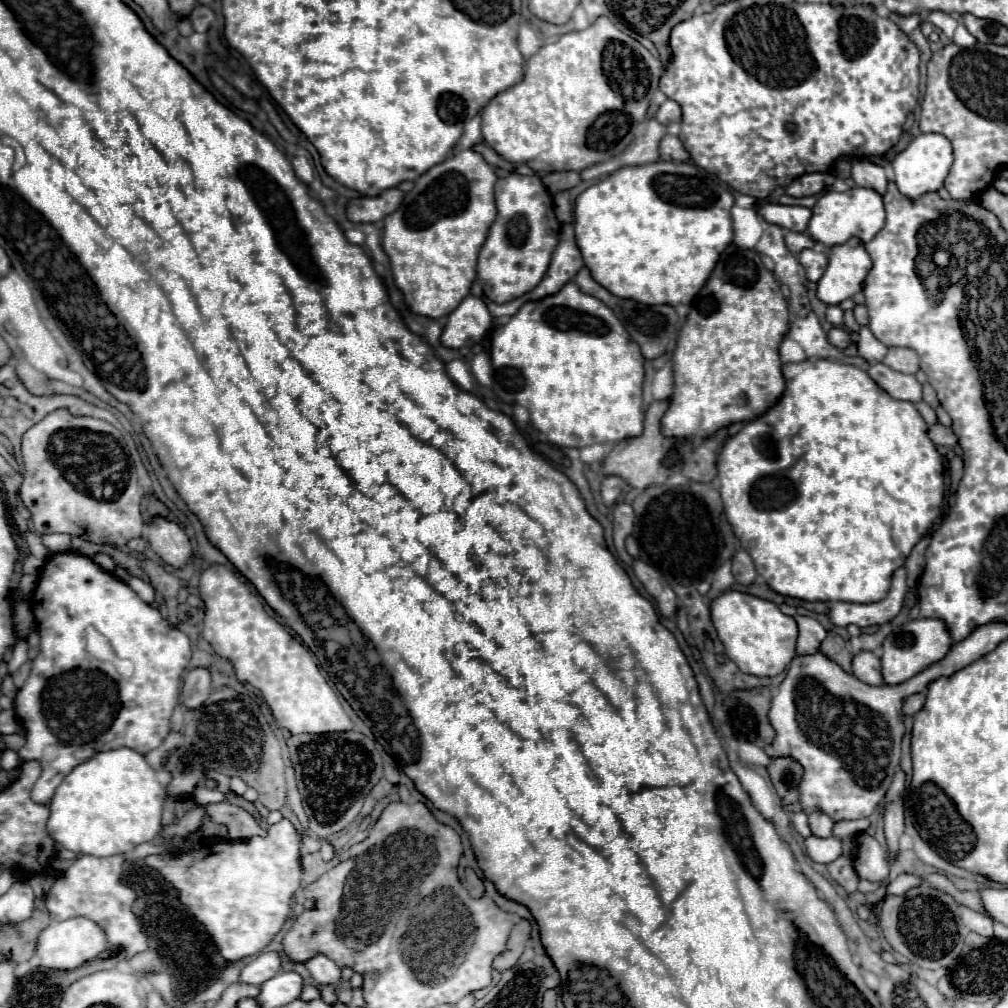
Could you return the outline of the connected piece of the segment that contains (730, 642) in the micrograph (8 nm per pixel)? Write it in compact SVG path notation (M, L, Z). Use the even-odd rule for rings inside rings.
M729 590L713 600L711 618L717 628L719 640L725 646L725 654L745 674L753 674L759 678L777 676L797 656L795 652L799 634L797 622L795 618L783 614L775 602L743 594L737 590Z

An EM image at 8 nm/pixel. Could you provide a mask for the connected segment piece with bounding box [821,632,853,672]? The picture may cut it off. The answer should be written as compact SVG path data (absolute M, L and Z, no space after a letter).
M829 632L829 636L821 644L821 654L825 654L829 660L837 662L845 672L851 672L851 658L853 658L853 654L847 650L845 640L839 634Z

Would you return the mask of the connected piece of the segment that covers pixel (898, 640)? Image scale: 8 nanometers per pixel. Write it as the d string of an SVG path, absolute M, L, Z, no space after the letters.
M917 618L903 624L897 632L889 634L883 642L883 656L881 656L881 674L883 682L893 686L913 678L917 672L925 670L925 666L939 662L951 648L953 640L947 626L935 618Z

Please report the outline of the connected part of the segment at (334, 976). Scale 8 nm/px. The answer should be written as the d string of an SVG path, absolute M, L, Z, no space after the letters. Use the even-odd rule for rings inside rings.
M325 954L313 956L309 962L305 962L305 968L317 984L337 984L341 980L341 968Z

